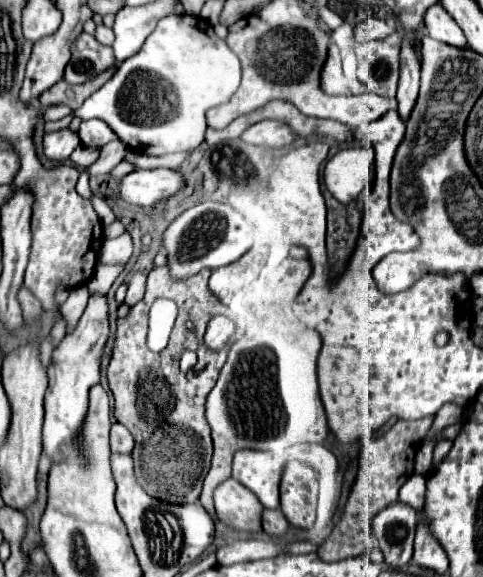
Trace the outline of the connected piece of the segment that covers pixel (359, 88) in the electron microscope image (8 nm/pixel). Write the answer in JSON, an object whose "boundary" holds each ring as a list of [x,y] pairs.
{"boundary":[[[332,43],[330,51],[328,51],[328,61],[326,67],[322,69],[322,87],[324,91],[332,93],[332,95],[360,95],[366,93],[368,87],[364,83],[360,83],[358,79],[348,79],[342,71],[340,65],[340,55],[338,55],[338,47]]]}

